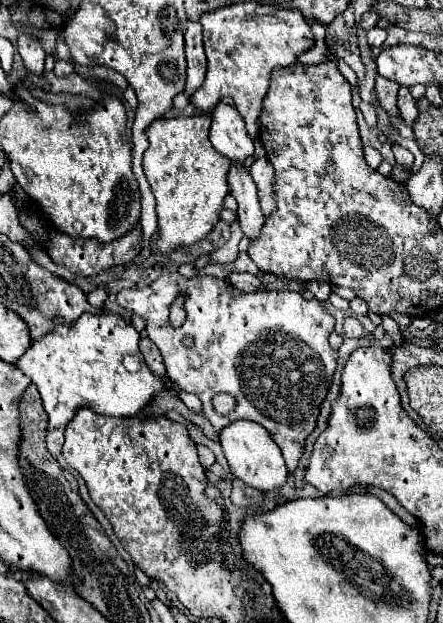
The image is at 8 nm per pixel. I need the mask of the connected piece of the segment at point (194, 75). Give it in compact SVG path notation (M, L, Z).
M187 22L185 30L185 56L187 56L187 82L185 82L185 94L191 98L195 90L205 80L205 50L203 50L203 34L201 34L201 24L199 22Z

